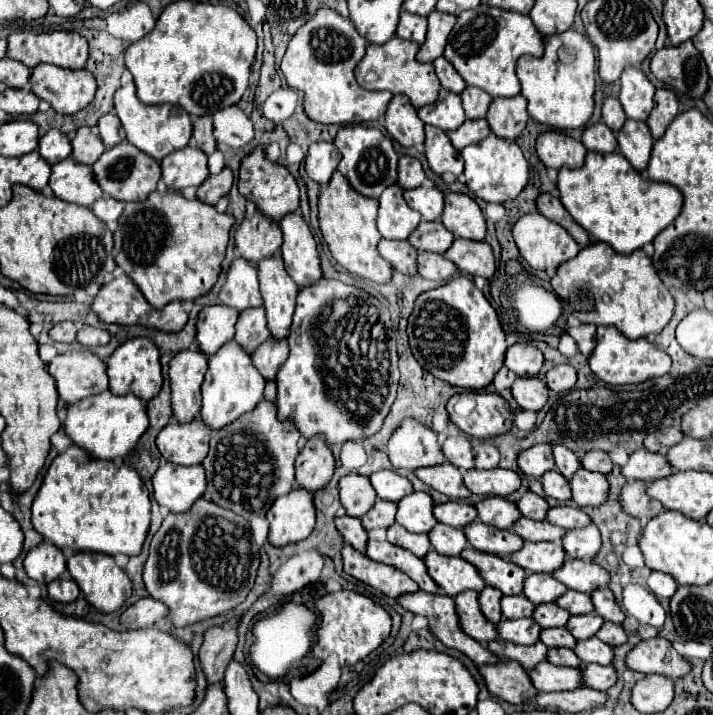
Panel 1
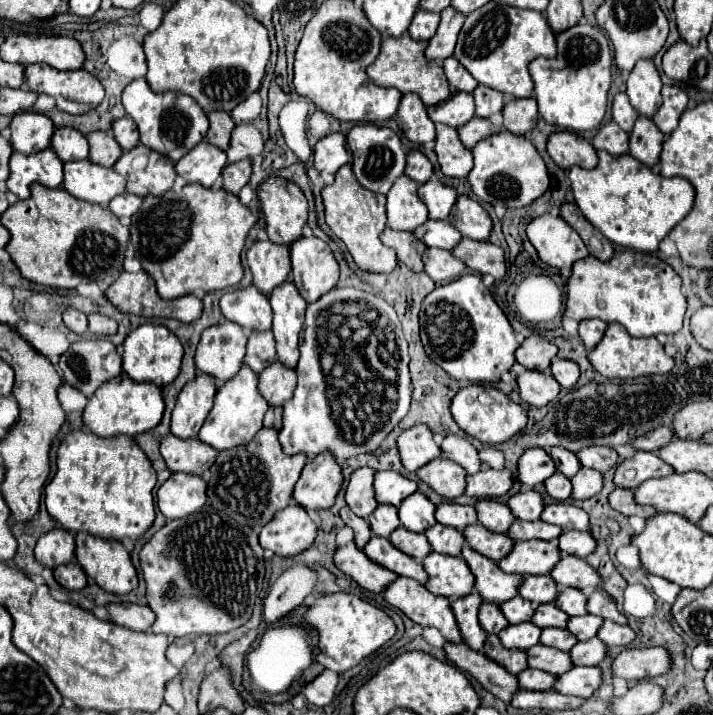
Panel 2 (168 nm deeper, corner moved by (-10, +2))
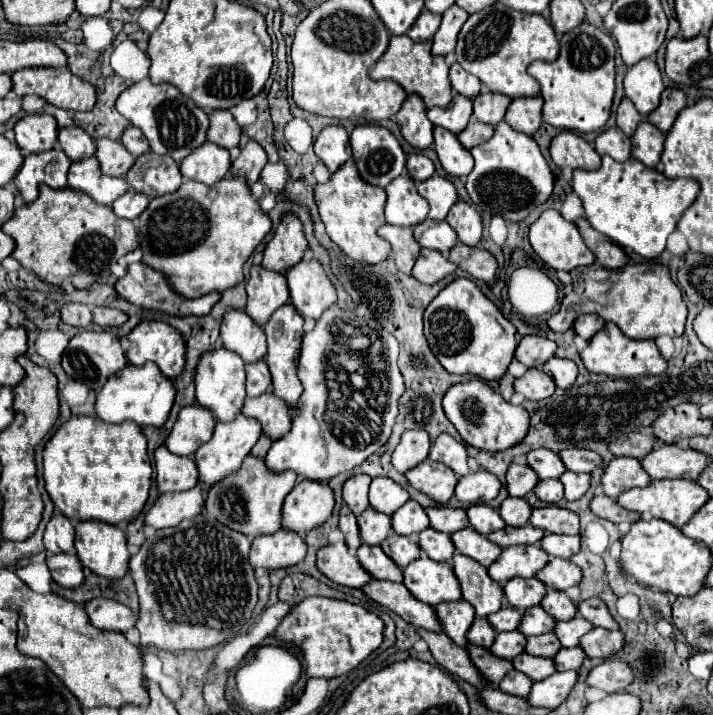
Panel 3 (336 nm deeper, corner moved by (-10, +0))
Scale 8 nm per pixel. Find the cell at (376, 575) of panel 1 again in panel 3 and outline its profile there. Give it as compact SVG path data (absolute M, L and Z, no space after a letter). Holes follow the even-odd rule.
M336 542L320 548L316 556L316 566L326 578L348 588L362 588L372 580L362 570L362 566L358 566L356 556L348 552L348 546L344 542Z

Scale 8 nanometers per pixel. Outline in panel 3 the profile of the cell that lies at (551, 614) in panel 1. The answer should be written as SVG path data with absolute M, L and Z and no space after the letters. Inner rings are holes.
M534 606L534 608L528 608L528 610L522 614L518 632L522 632L524 636L546 634L546 632L552 632L554 624L556 624L554 618L548 618L548 614L546 614L540 606Z

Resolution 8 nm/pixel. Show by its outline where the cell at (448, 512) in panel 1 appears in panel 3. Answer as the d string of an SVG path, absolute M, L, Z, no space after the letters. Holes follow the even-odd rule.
M426 508L426 514L430 518L430 526L434 530L454 534L456 530L462 530L468 526L468 518L464 510L454 508Z

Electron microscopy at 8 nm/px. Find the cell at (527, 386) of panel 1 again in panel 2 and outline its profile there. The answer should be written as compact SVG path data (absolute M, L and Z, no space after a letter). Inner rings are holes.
M526 370L518 376L518 392L526 404L542 408L558 396L560 384L554 380L554 376L538 370Z

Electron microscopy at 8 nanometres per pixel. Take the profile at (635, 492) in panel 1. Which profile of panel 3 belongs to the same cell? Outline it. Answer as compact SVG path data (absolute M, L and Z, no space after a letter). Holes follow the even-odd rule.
M596 494L590 502L590 510L592 514L596 514L598 518L604 518L604 520L610 520L614 524L618 522L636 522L640 516L636 512L630 512L630 510L624 510L620 508L612 498L604 496L604 494Z

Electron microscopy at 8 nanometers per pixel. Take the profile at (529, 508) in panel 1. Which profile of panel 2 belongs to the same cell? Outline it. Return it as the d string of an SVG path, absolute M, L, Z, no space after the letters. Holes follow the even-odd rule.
M522 490L520 494L512 496L508 502L512 514L520 520L538 520L540 512L544 510L544 500L536 490Z

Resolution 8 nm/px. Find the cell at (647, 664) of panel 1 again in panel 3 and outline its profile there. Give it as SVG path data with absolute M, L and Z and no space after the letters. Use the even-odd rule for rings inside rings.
M602 662L598 666L594 666L590 670L590 674L586 676L586 686L592 686L592 688L600 688L604 690L606 694L614 694L614 692L620 692L624 690L630 682L632 682L632 668L624 662Z

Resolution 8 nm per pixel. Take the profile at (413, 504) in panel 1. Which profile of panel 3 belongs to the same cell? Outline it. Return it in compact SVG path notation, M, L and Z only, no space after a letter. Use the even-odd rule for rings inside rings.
M408 500L402 508L398 508L392 516L392 530L396 534L402 534L402 536L412 536L412 534L420 534L422 530L428 528L428 516L424 512L424 508L414 502L414 500Z

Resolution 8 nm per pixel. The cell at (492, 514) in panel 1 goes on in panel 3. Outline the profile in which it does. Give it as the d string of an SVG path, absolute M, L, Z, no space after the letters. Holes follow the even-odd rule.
M472 504L472 506L466 510L466 514L468 514L470 526L472 526L476 532L484 534L484 536L488 536L488 534L494 532L494 530L502 530L502 528L506 526L504 520L500 518L500 514L498 514L494 508L486 506L486 504Z

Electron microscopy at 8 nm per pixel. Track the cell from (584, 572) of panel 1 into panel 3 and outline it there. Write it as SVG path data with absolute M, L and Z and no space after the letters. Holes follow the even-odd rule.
M550 558L548 564L536 572L536 576L540 578L540 582L554 590L566 590L580 584L580 568L570 560L560 558Z

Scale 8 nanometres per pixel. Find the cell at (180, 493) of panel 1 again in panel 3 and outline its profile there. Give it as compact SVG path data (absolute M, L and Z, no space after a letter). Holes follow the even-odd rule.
M198 486L186 492L162 494L154 502L154 506L146 512L144 526L152 526L156 530L178 526L182 520L190 520L198 516L202 504L204 504L204 496Z

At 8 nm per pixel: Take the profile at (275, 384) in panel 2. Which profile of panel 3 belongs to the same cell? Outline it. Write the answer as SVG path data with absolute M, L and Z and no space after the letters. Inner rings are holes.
M266 392L256 398L246 398L242 412L248 418L256 418L262 426L262 434L266 434L272 442L280 440L292 424L288 406L284 406L284 402L272 392Z

